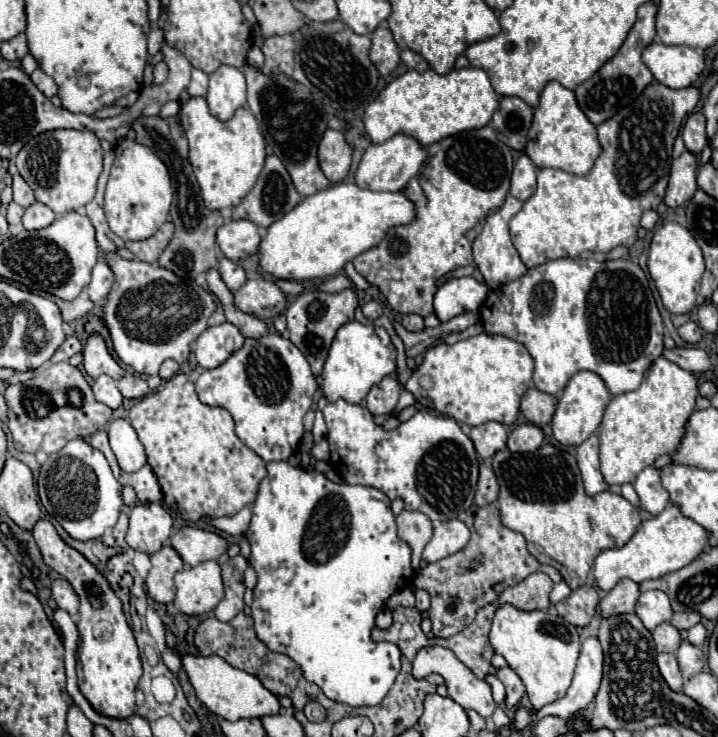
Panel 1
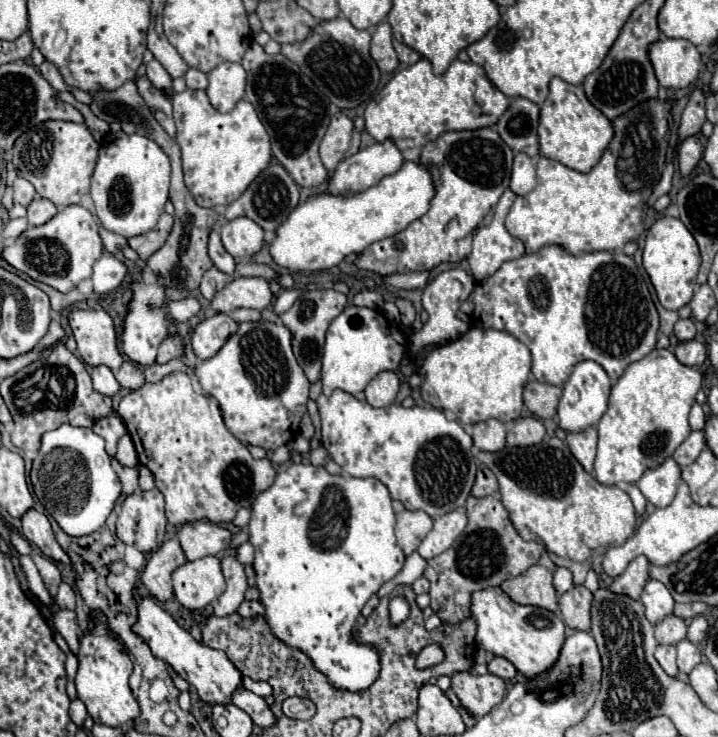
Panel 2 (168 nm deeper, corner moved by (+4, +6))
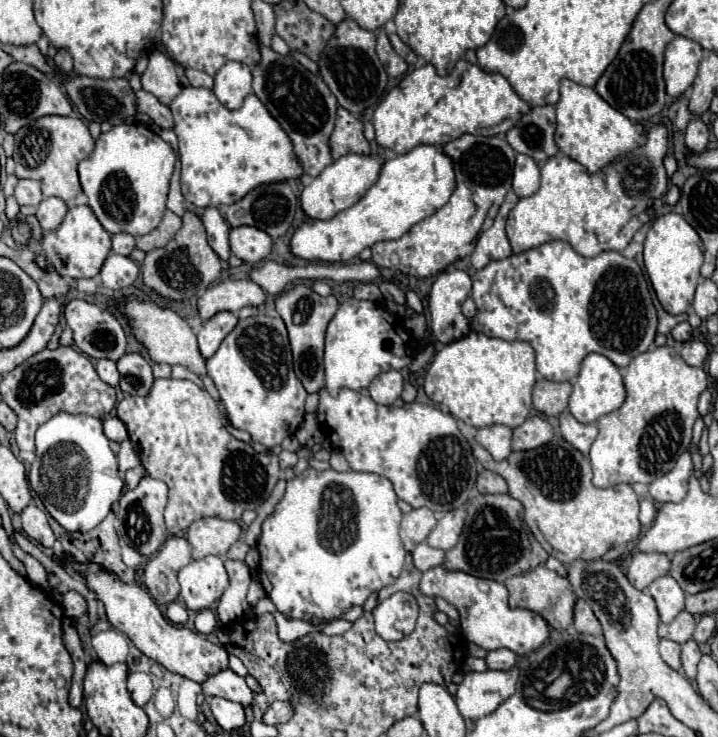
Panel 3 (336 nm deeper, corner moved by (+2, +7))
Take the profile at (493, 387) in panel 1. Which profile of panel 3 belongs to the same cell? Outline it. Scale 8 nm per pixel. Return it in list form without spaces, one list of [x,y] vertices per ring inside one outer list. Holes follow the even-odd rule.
[[[468,333],[464,339],[452,341],[436,351],[426,377],[424,391],[438,403],[446,405],[450,413],[474,427],[502,423],[518,427],[532,409],[532,387],[536,383],[534,351],[526,341],[504,341],[484,333]]]

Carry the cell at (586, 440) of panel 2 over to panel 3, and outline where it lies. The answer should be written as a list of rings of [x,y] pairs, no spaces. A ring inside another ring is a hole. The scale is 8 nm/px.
[[[570,413],[562,415],[560,417],[560,431],[562,431],[562,437],[572,445],[576,447],[582,455],[588,455],[596,435],[598,435],[598,427],[594,423],[588,423],[588,425],[582,425],[578,423]]]

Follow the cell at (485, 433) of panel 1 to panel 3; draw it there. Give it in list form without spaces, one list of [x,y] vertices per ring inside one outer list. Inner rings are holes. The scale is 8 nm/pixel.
[[[488,425],[480,427],[476,433],[476,443],[480,443],[496,461],[506,459],[512,451],[510,447],[512,429],[506,425]]]

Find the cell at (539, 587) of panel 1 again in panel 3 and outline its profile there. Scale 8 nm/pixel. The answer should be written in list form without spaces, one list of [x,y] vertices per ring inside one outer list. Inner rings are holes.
[[[544,565],[524,573],[524,575],[514,575],[510,579],[504,581],[508,593],[510,593],[510,607],[524,607],[530,611],[536,611],[540,615],[544,615],[544,619],[548,619],[552,629],[564,631],[572,625],[572,607],[576,601],[576,595],[570,587],[570,581],[556,575],[554,571],[546,569]]]

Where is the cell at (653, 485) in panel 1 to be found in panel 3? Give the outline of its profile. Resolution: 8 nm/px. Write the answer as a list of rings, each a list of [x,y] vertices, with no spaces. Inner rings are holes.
[[[686,453],[680,455],[674,469],[662,475],[660,479],[650,483],[650,495],[654,501],[670,503],[670,501],[682,501],[688,491],[688,479],[693,470],[692,455]]]

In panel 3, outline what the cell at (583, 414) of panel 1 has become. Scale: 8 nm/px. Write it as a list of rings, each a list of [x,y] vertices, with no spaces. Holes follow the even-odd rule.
[[[590,353],[582,361],[580,373],[578,373],[576,381],[574,381],[572,395],[570,395],[570,403],[568,403],[568,411],[580,423],[594,423],[602,415],[616,411],[624,403],[624,397],[626,397],[626,393],[624,393],[624,383],[622,383],[620,369],[612,361],[608,361],[604,355]]]

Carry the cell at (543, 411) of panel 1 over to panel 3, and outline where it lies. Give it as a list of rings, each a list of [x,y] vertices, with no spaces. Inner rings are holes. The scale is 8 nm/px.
[[[540,379],[536,381],[532,391],[534,409],[544,415],[560,415],[568,407],[570,391],[572,391],[570,383],[554,383]]]

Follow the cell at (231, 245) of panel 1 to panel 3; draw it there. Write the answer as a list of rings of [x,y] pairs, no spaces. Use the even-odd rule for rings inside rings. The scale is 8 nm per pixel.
[[[240,225],[240,227],[230,229],[230,249],[242,261],[258,263],[264,257],[268,257],[272,249],[272,239],[268,233],[256,227]]]

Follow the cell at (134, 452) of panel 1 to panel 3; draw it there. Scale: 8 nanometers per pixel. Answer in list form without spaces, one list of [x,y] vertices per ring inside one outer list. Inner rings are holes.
[[[122,441],[120,443],[120,453],[118,453],[118,463],[120,463],[120,473],[136,467],[140,463],[140,457],[138,453],[134,451],[132,443],[130,441]]]

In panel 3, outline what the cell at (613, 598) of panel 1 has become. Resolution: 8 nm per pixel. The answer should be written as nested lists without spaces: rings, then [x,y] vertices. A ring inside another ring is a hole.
[[[636,553],[626,569],[628,581],[636,589],[646,589],[654,579],[666,575],[670,567],[670,557],[662,553]]]

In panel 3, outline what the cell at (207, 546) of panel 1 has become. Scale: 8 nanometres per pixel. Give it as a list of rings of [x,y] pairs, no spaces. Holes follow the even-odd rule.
[[[216,517],[198,519],[186,531],[194,559],[202,559],[206,555],[224,557],[230,545],[240,539],[240,535],[242,527],[236,521],[224,521]]]

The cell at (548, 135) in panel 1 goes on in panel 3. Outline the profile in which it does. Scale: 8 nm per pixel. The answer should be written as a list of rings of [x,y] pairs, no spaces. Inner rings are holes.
[[[562,79],[560,83],[560,99],[556,103],[556,145],[570,159],[584,165],[590,173],[600,171],[620,153],[630,151],[644,143],[644,127],[632,123],[620,111],[612,109],[592,87],[578,85],[570,79]]]

